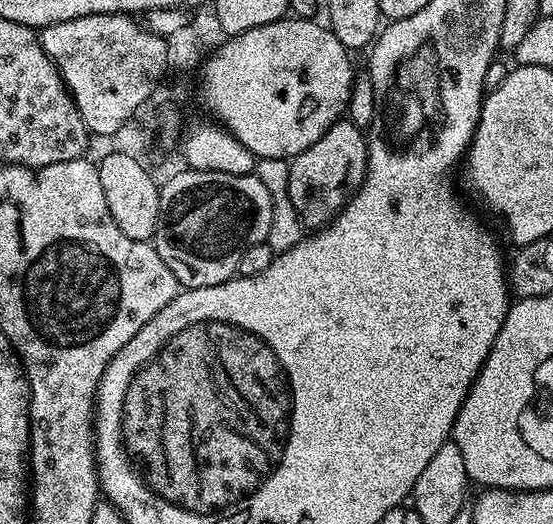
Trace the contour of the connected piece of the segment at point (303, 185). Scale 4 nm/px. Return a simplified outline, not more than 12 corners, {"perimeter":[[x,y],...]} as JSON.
{"perimeter":[[335,122],[291,159],[288,195],[323,228],[368,167],[368,138]]}

